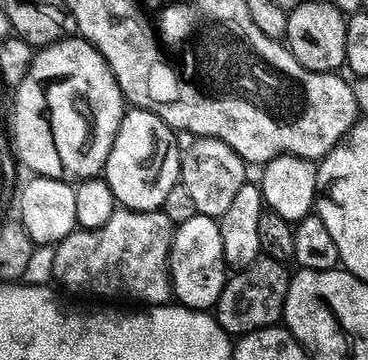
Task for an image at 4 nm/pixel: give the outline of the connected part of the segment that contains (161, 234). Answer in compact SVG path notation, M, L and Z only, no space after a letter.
M118 208L110 216L110 220L106 220L106 224L102 224L102 228L94 228L93 230L77 228L72 231L70 236L66 236L60 242L55 243L56 251L54 252L54 272L52 275L57 283L60 281L66 289L77 290L80 294L97 294L100 298L129 298L130 301L136 302L132 304L143 304L145 307L163 306L173 297L172 277L168 274L168 253L172 243L173 229L174 224L164 215L163 209L125 210Z

